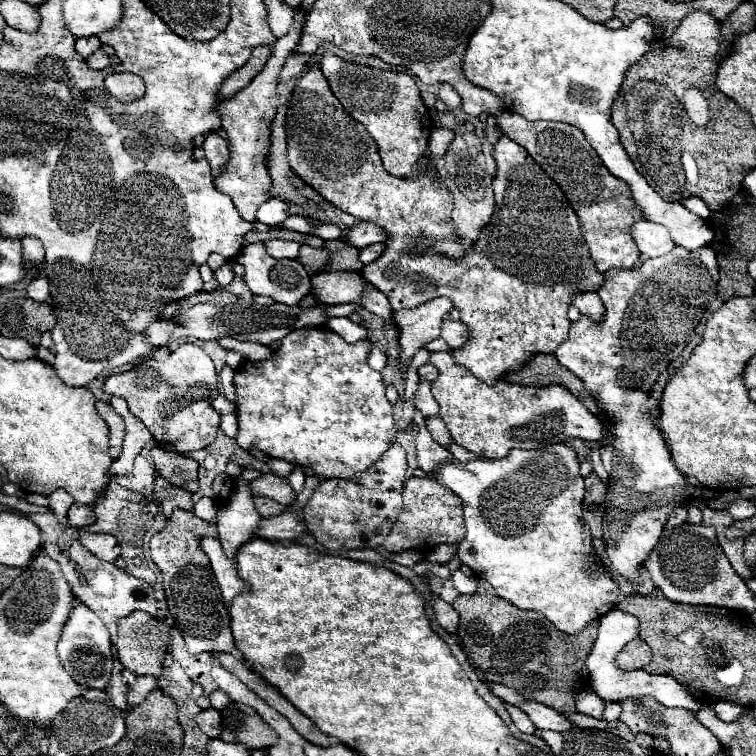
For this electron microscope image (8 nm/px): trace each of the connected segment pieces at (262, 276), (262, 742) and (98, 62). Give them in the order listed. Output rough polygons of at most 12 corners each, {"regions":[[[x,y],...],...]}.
{"regions":[[[264,242],[248,244],[252,294],[294,306],[310,292],[310,276],[298,260],[276,260]],[[246,704],[222,710],[224,742],[252,750],[276,744],[276,732]],[[100,48],[86,60],[92,70],[104,70],[112,64],[110,56]]]}

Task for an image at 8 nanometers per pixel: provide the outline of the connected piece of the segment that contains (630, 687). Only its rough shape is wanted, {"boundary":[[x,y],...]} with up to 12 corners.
{"boundary":[[618,608],[600,618],[586,658],[590,686],[604,701],[652,696],[697,712],[672,676],[624,672],[616,654],[638,638],[638,620]]}

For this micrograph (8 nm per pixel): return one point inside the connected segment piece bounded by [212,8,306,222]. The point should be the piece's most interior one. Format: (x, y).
(247, 116)

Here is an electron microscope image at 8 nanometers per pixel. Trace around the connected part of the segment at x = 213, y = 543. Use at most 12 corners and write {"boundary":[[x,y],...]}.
{"boundary":[[202,538],[226,604],[248,592],[216,538]]}

